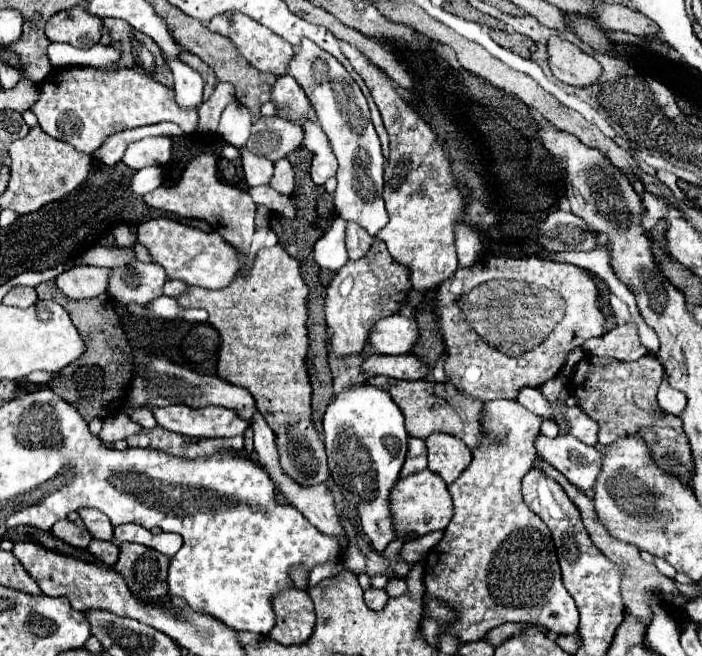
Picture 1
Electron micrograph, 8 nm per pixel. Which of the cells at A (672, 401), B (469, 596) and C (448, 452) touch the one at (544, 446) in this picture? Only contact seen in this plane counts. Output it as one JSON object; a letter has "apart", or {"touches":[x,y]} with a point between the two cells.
{"A":"apart","B":{"touches":[535,446]},"C":"apart"}

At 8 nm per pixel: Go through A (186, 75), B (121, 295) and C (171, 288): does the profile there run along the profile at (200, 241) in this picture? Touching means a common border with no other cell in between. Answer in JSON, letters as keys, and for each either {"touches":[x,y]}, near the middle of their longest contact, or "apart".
{"A":"apart","B":{"touches":[162,267]},"C":{"touches":[180,279]}}

